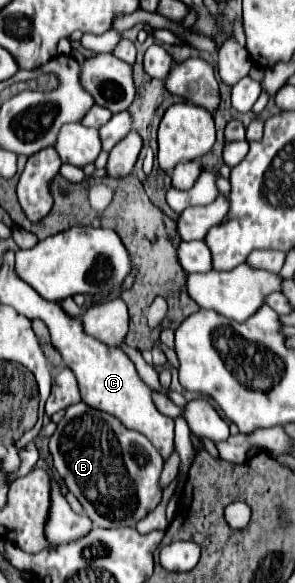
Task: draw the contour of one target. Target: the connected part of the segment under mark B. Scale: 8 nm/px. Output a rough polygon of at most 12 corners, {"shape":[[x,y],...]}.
{"shape":[[67,406],[55,470],[99,528],[159,502],[163,458],[117,418]]}

